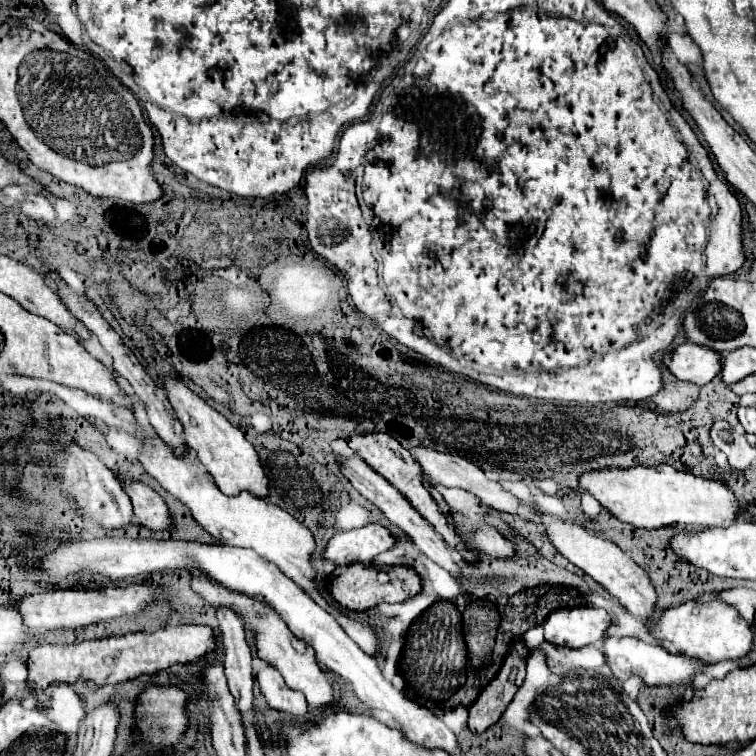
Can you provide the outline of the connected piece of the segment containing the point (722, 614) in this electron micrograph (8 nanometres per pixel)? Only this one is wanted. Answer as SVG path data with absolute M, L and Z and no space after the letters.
M712 599L710 603L688 601L678 607L664 611L664 615L648 625L650 633L656 635L660 645L670 653L684 653L688 657L698 657L708 663L720 663L730 659L742 659L752 651L754 629L738 613L736 607L724 603L722 599Z

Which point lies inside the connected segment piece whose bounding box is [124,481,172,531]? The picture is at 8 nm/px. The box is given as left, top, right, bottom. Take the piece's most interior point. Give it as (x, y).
(149, 507)

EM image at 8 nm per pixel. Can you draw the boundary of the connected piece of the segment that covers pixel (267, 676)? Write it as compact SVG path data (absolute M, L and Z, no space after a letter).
M266 667L266 671L256 671L256 677L258 677L260 689L272 709L288 713L292 717L306 715L306 711L308 711L306 697L302 697L302 693L286 687L282 675L278 675L278 671L274 667Z

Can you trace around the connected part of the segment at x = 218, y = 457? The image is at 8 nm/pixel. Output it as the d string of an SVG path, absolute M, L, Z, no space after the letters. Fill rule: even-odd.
M164 375L164 389L168 393L168 399L176 411L176 417L180 419L186 435L188 447L196 453L198 461L206 467L206 471L212 475L214 483L218 489L228 495L236 497L242 491L252 493L258 499L268 499L270 497L270 479L266 475L264 465L260 463L260 457L254 449L254 445L244 437L244 433L234 427L226 417L222 417L214 407L210 407L202 397L192 393L182 381Z

